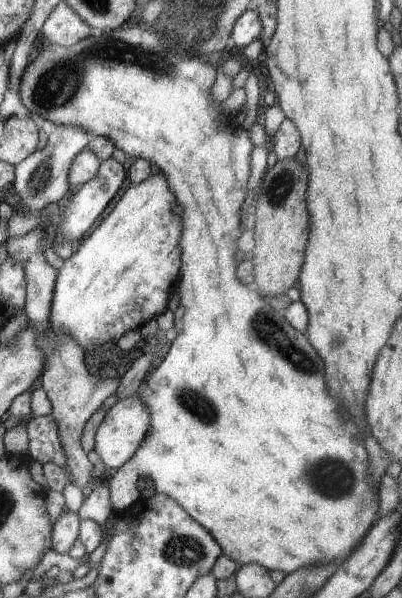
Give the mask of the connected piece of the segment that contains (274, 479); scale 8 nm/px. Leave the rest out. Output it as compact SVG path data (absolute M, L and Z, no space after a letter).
M129 23L118 29L104 33L101 37L89 37L64 47L50 44L27 65L25 73L21 75L18 87L19 95L23 105L31 112L41 124L51 121L52 125L73 125L89 131L94 137L107 137L111 139L115 148L125 154L137 159L145 159L156 170L160 170L169 183L171 193L175 195L176 204L183 209L183 235L181 235L181 269L179 269L179 280L176 292L179 293L179 307L175 311L175 329L177 337L171 343L171 349L167 351L165 359L159 363L157 369L146 375L146 380L141 385L139 401L145 403L151 411L151 425L149 431L139 445L137 453L127 461L120 469L117 469L109 479L109 491L112 510L122 511L128 509L141 498L142 484L146 479L151 479L156 493L167 495L175 499L181 508L199 523L215 542L221 547L224 556L235 561L240 567L255 564L265 567L267 571L282 571L287 575L295 573L297 569L311 567L321 561L333 561L341 553L349 549L357 549L359 543L372 528L374 522L379 518L379 487L371 479L371 471L367 471L369 465L369 453L365 448L364 433L355 425L353 417L347 413L343 403L335 401L325 391L325 375L323 375L323 361L315 353L315 349L309 345L307 337L299 331L295 331L284 319L282 312L271 307L269 301L265 301L254 287L243 285L237 279L237 242L243 229L242 205L249 193L249 168L251 165L251 151L254 146L251 143L250 131L242 126L236 126L232 121L223 117L223 102L215 101L211 95L211 87L215 84L215 67L201 61L198 57L189 57L181 53L177 47L171 47L169 41L151 31L143 29L142 25Z

